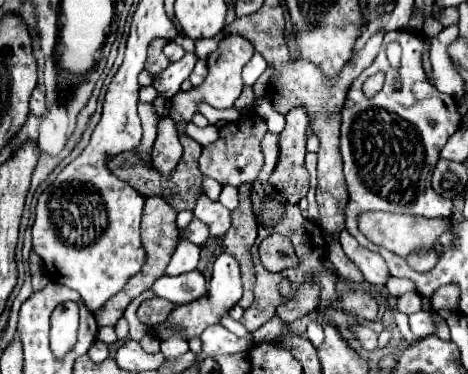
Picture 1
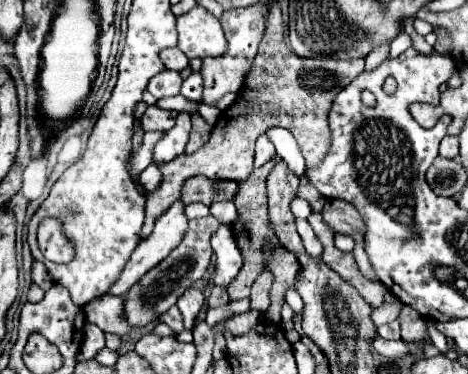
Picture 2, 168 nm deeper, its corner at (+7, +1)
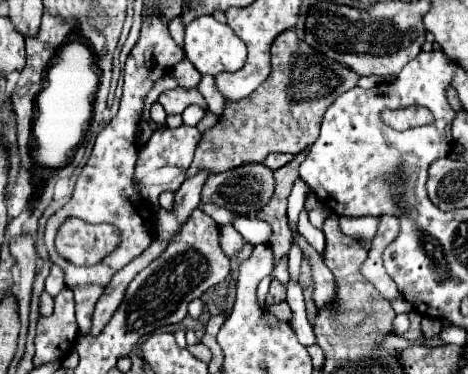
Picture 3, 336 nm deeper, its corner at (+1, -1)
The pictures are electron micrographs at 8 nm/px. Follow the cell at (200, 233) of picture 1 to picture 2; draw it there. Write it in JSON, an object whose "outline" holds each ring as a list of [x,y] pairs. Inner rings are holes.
{"outline":[[[175,201],[165,211],[165,215],[161,215],[161,219],[155,221],[153,233],[137,245],[137,249],[133,251],[121,277],[109,289],[111,295],[127,293],[127,289],[131,285],[135,285],[145,273],[149,273],[153,267],[157,267],[177,245],[181,245],[181,241],[187,233],[187,217],[185,217],[183,209],[185,209],[185,205],[181,201]]]}

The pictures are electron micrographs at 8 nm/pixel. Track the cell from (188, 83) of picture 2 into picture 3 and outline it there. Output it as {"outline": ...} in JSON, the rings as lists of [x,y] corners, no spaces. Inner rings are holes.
{"outline":[[[191,105],[191,107],[187,107],[187,111],[183,111],[183,123],[195,127],[203,119],[203,115],[205,115],[205,109],[201,109],[197,105]]]}

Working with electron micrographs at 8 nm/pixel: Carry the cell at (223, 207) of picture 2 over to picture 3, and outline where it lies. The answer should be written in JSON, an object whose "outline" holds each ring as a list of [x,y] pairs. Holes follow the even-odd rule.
{"outline":[[[237,217],[233,227],[251,243],[267,243],[271,241],[271,225],[255,217]]]}

